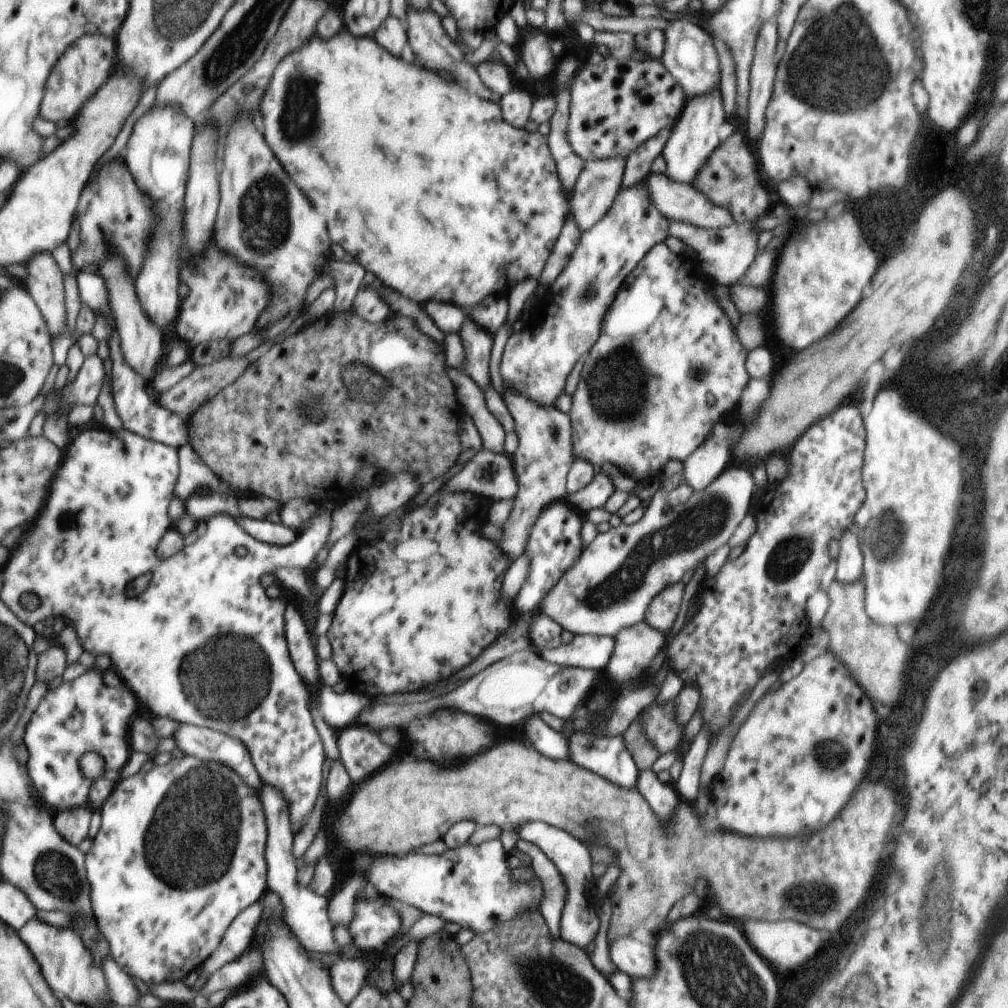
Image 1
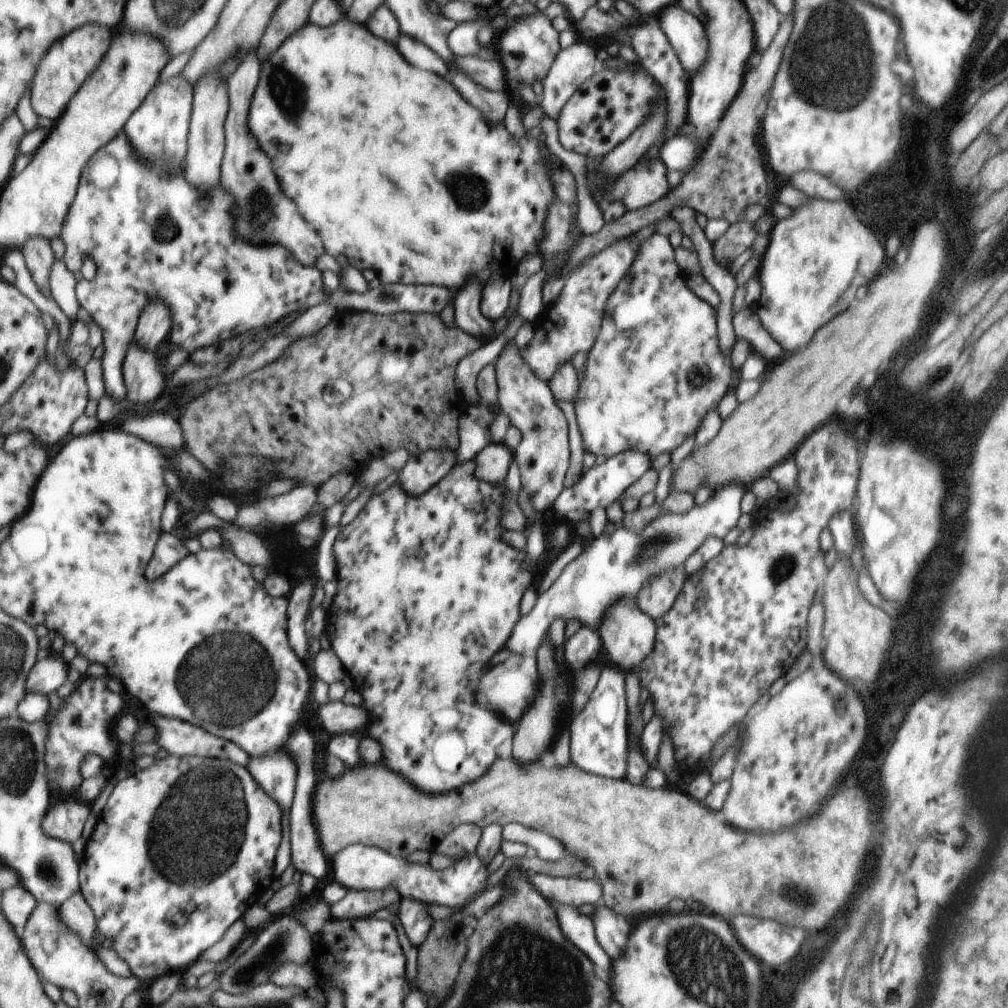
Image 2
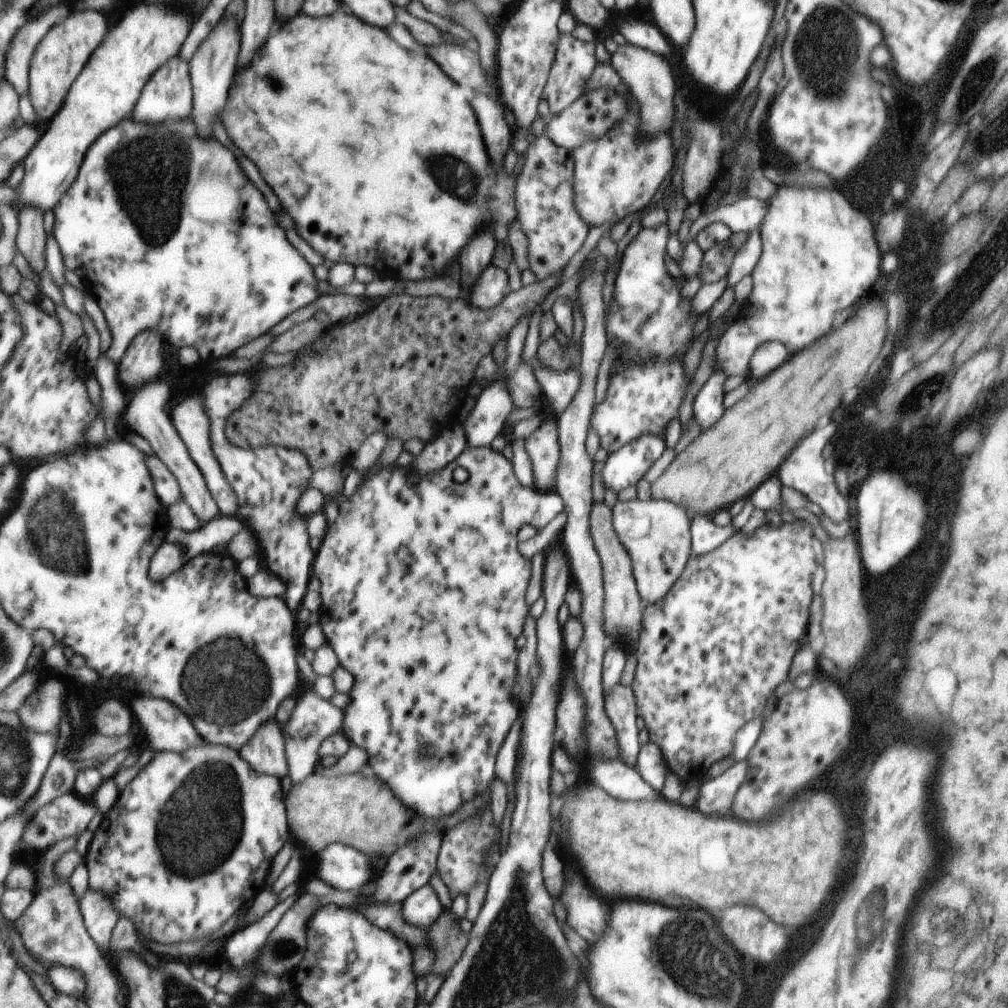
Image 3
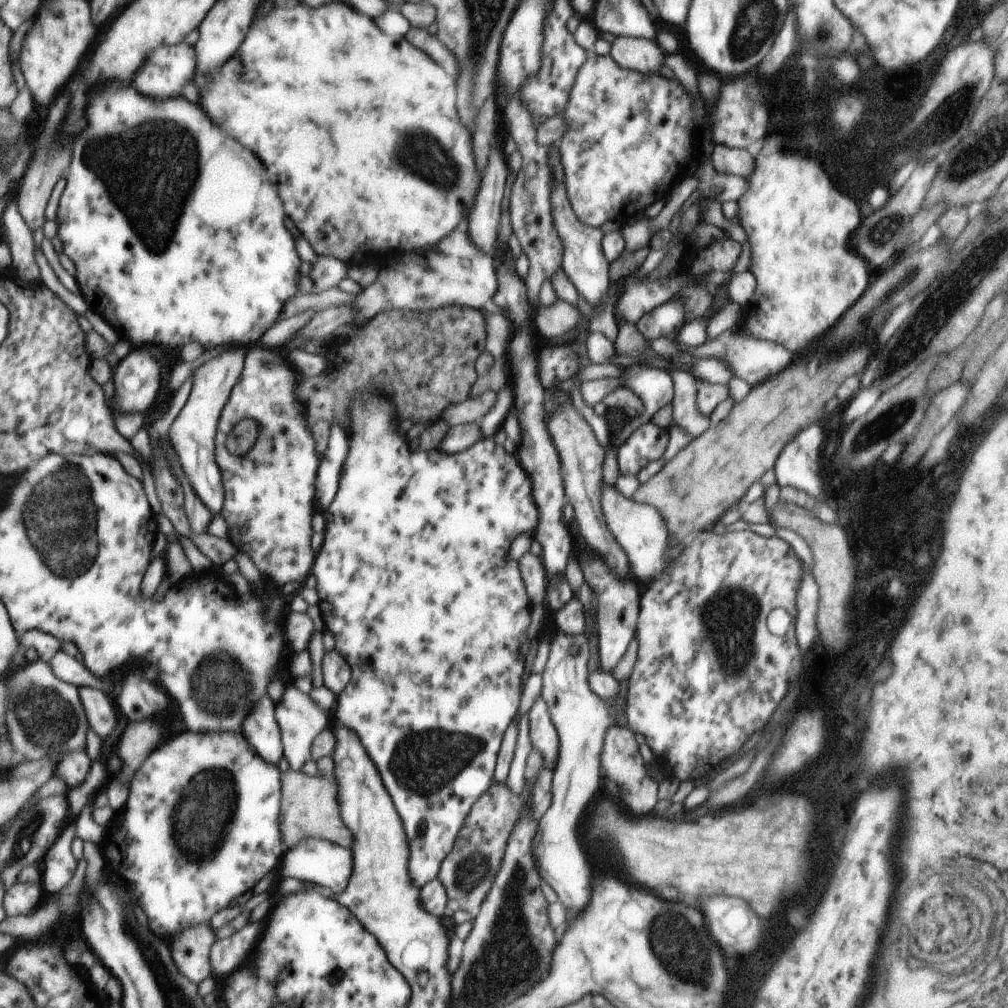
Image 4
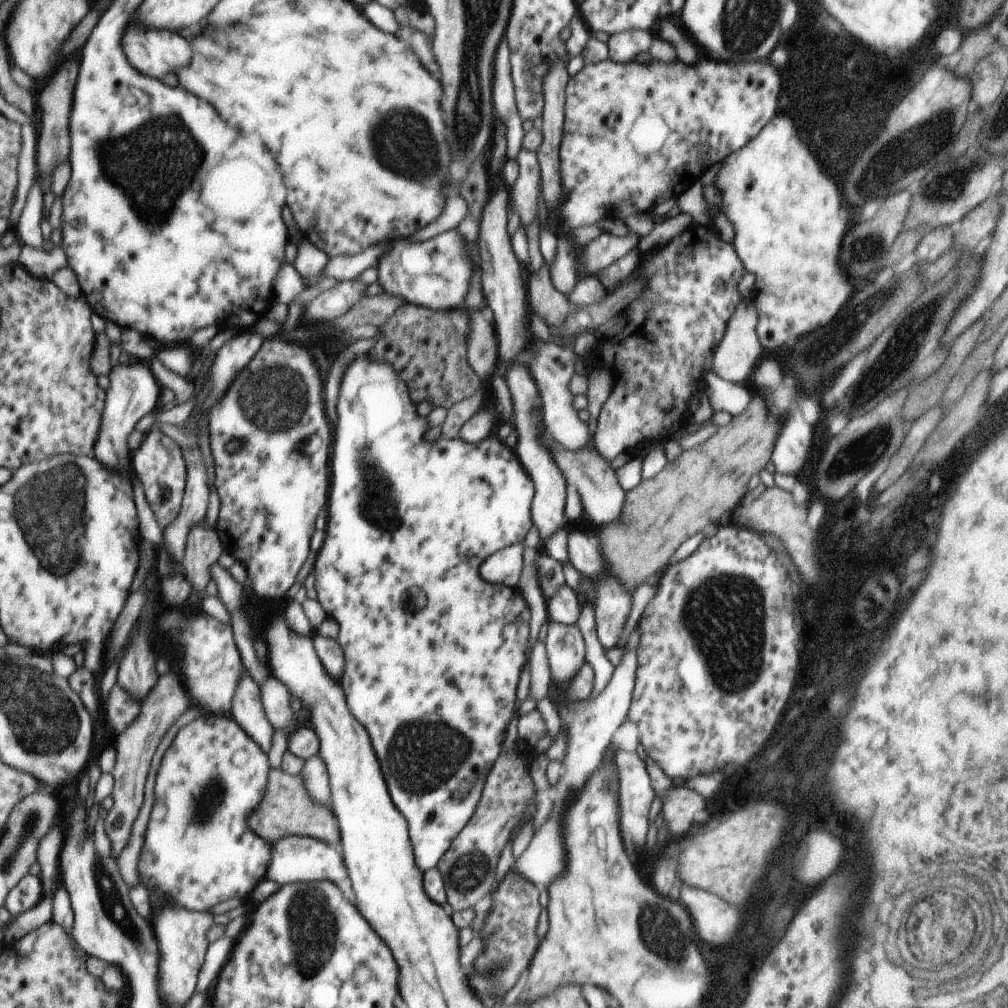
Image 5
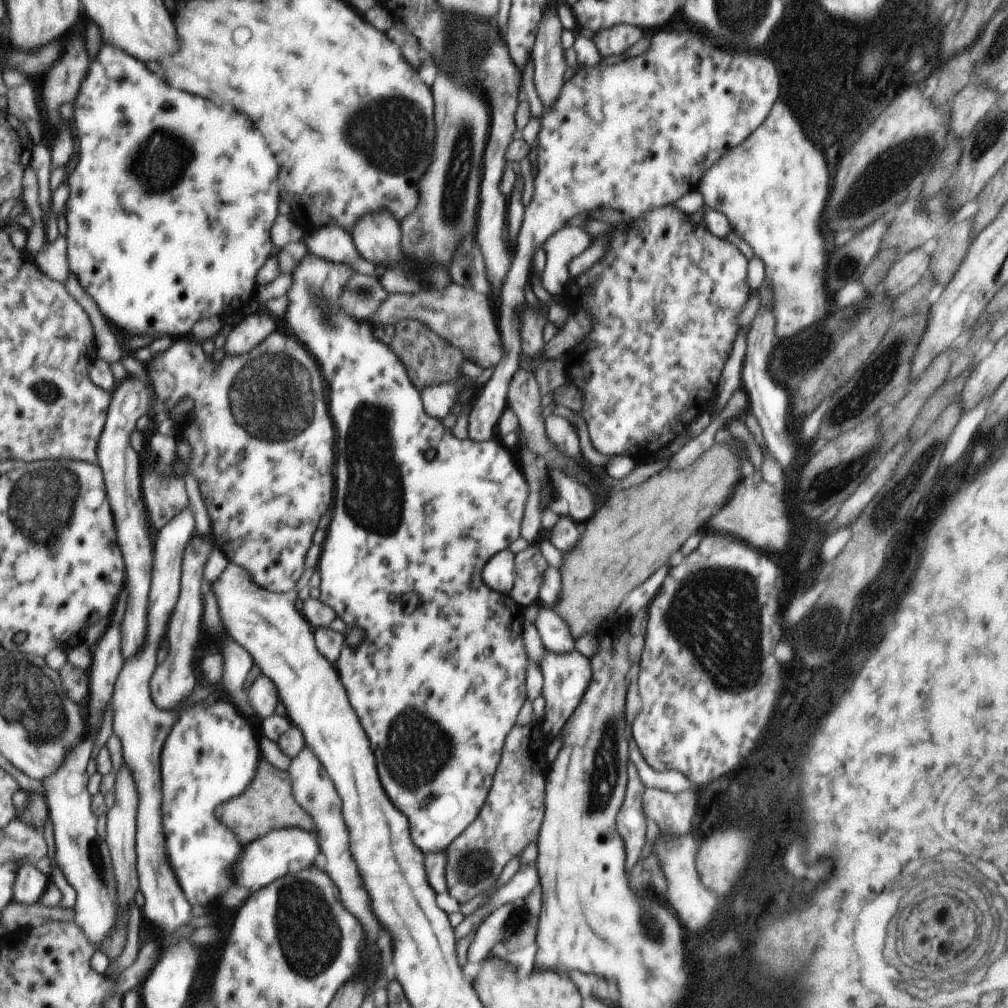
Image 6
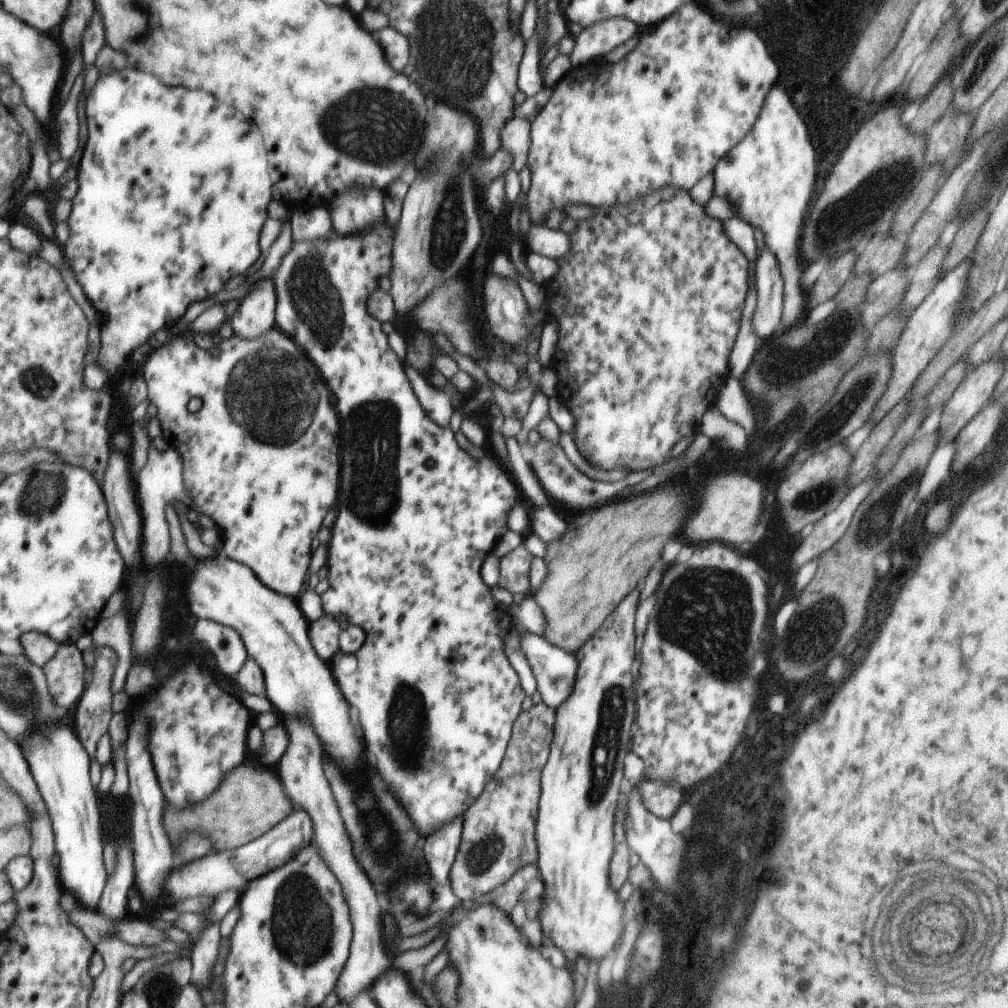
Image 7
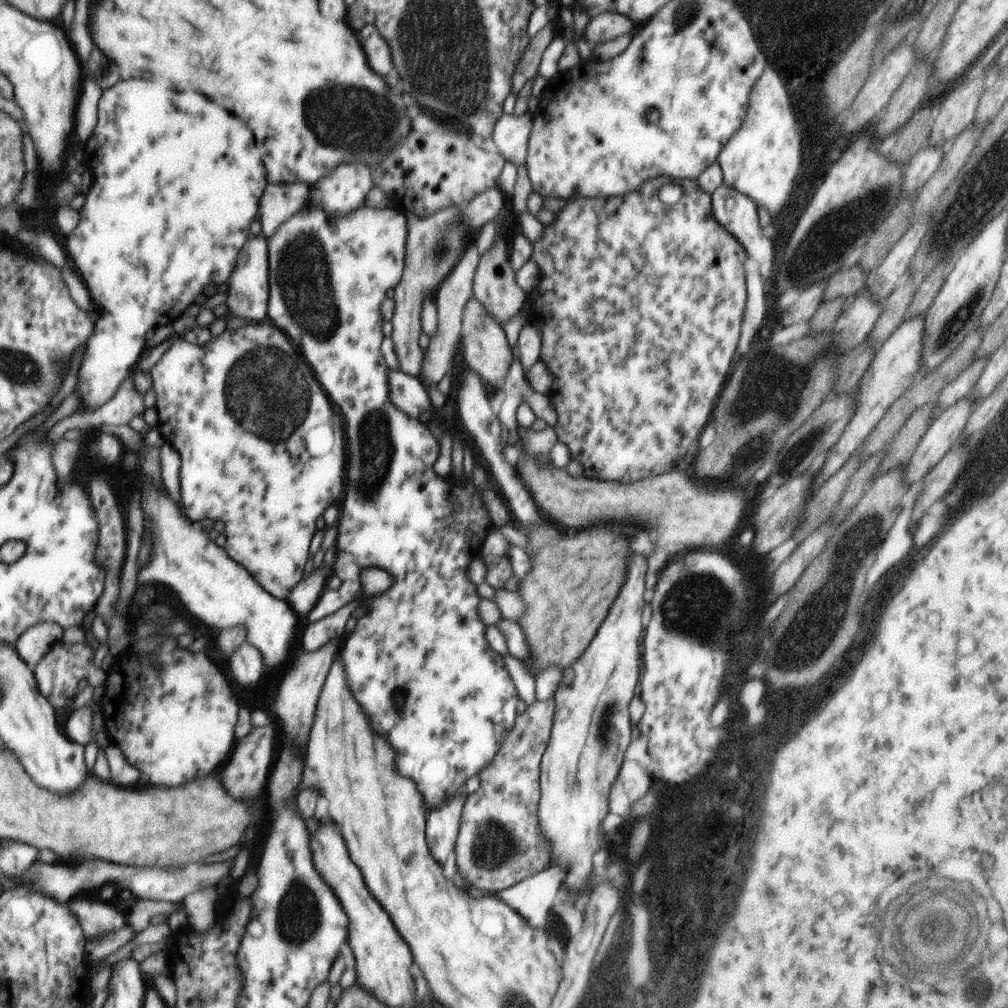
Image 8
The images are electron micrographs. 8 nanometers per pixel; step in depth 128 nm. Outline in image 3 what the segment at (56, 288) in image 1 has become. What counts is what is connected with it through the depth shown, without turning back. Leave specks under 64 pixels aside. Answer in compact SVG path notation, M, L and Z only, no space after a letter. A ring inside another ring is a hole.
M23 208L19 213L20 230L17 236L17 247L20 255L26 259L35 273L48 268L45 259L45 226L43 212L35 208Z

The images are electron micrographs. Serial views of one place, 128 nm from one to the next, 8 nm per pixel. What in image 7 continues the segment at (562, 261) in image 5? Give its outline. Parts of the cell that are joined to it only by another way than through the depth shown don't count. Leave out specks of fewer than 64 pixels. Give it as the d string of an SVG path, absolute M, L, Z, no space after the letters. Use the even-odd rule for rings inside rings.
M541 223L532 224L527 230L526 235L522 236L530 240L532 252L547 258L557 260L567 252L568 234L561 233L557 229L551 229Z

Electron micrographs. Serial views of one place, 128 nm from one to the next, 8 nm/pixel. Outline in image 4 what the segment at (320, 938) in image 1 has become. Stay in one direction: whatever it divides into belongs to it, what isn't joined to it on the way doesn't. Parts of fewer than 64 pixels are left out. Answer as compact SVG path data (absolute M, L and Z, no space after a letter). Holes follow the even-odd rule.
M263 696L257 702L255 710L249 714L249 718L245 718L243 730L259 758L273 766L278 766L279 761L285 758L281 728L275 720L275 706L269 696Z

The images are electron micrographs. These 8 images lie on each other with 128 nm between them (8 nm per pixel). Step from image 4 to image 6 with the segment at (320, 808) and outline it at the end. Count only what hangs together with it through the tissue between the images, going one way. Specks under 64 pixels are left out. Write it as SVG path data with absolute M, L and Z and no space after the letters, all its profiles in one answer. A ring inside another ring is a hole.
M261 760L261 770L257 772L257 778L251 782L249 790L245 790L239 798L233 798L233 802L225 802L217 806L217 816L221 822L225 822L229 828L235 830L237 838L245 844L263 838L275 828L289 828L289 826L305 826L307 830L315 830L313 818L303 810L303 806L293 798L293 780L288 771L273 768L267 760Z

